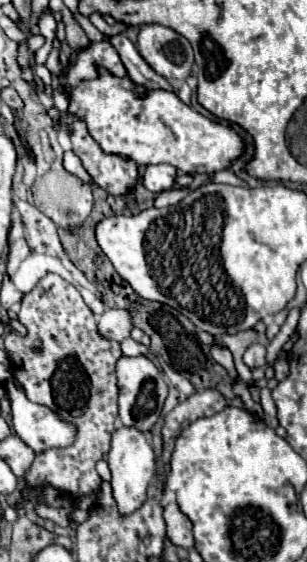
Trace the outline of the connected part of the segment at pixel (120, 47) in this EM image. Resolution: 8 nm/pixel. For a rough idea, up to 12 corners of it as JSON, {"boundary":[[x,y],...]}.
{"boundary":[[110,35],[128,75],[150,89],[172,89],[124,35]]}

